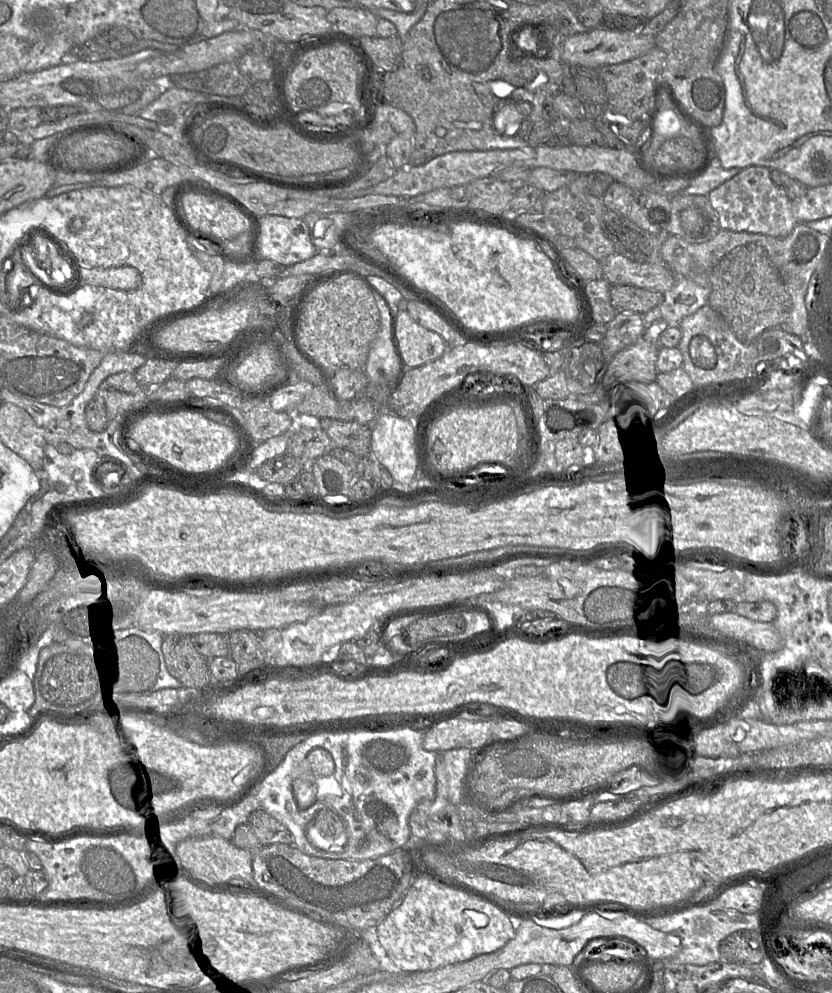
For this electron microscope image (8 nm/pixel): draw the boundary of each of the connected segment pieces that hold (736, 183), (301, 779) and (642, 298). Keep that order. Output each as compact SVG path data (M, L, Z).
M749 166L712 190L707 198L719 218L720 229L734 232L760 233L772 237L785 237L791 233L798 221L792 214L791 200L771 179L770 170L764 166Z
M323 748L312 749L293 770L292 791L300 809L306 809L316 801L317 777L332 775L334 760Z
M612 285L611 304L618 313L634 312L646 314L663 302L664 293L632 285Z

